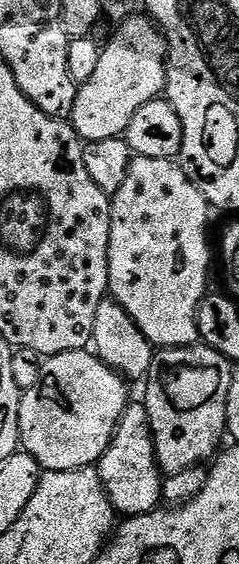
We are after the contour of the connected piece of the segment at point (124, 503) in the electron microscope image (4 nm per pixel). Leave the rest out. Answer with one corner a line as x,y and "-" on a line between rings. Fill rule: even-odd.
134,401
124,409
108,449
98,458
96,470
108,493
110,504
119,516
143,515
159,510
163,502
164,472
158,466
154,434
145,402

